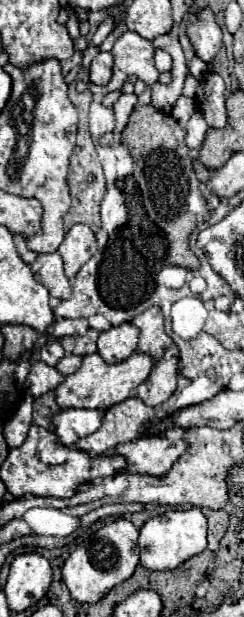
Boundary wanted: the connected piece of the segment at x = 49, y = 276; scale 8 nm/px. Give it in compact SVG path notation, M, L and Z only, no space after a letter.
M58 252L40 254L34 264L30 264L34 278L58 300L66 300L72 294L70 282L64 274L64 262Z

